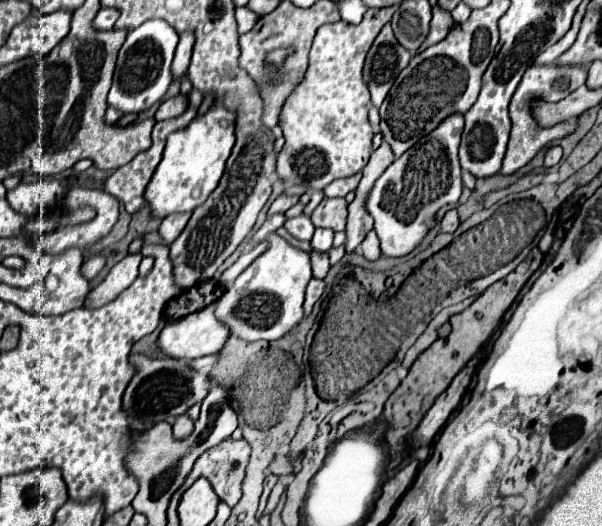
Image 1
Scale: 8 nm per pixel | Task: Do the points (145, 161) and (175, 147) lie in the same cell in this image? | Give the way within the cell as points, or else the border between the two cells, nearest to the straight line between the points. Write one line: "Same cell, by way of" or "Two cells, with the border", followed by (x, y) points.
Two cells, with the border (147, 207), (145, 191), (158, 164), (162, 161), (163, 151), (169, 135), (189, 126), (189, 123), (197, 116)

